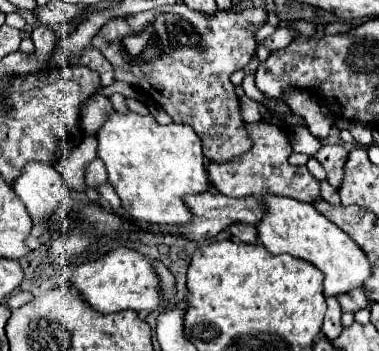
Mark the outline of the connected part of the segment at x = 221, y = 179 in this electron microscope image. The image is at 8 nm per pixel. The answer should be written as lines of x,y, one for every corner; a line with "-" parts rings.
258,120
254,124
244,124
252,148
248,154
238,156
236,160
230,160
228,164
212,164
208,162
206,170
210,176
210,182
218,192
226,196
290,196
302,202
312,202
320,198
320,184
310,174
306,166
290,166
288,156
292,154
288,130
270,124
266,120

